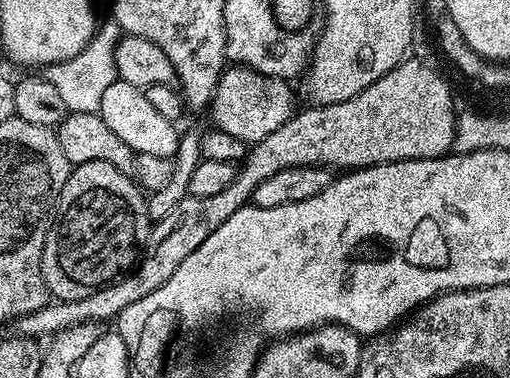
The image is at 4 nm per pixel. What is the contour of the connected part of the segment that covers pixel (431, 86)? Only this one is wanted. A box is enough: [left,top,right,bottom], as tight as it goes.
[19,59,458,339]

